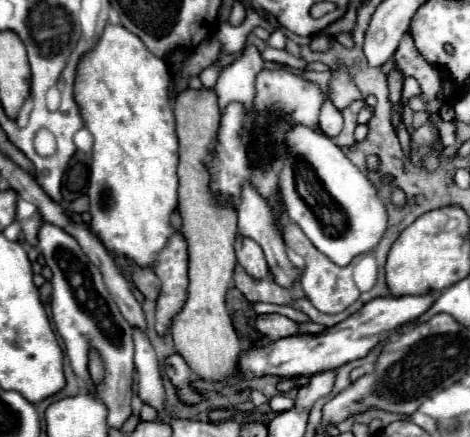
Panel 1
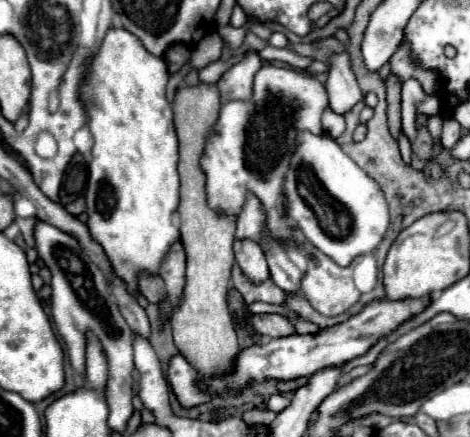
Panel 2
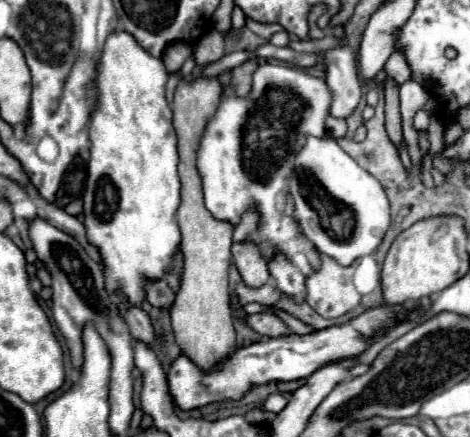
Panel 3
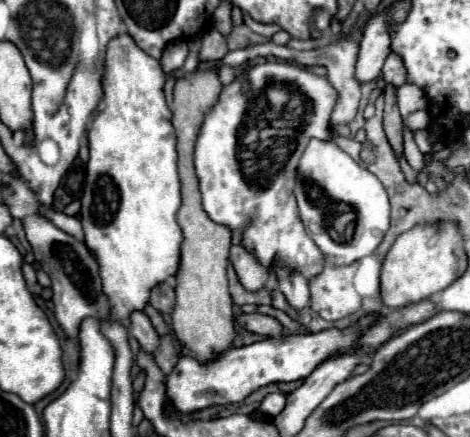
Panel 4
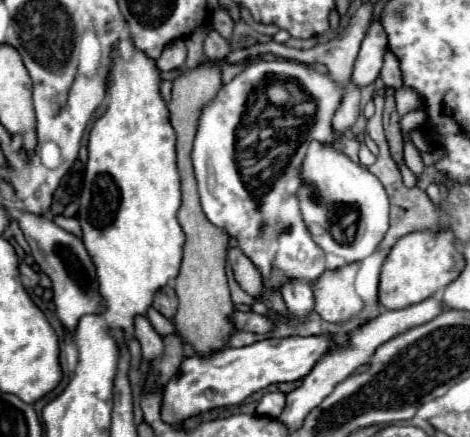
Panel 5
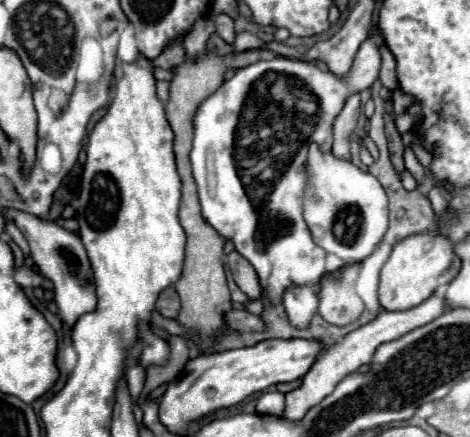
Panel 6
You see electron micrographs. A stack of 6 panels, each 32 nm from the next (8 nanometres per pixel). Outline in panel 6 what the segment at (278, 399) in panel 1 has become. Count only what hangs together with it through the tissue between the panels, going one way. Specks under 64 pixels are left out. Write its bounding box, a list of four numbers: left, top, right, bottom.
[256,392,284,416]

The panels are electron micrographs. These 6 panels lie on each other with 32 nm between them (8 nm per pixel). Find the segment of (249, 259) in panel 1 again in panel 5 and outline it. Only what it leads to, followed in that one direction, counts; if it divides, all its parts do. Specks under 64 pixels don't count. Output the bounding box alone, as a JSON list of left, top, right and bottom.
[228,248,264,298]

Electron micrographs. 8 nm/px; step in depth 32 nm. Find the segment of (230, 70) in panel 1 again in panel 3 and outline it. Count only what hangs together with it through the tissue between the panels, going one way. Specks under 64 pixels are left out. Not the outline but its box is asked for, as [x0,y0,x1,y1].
[230,60,258,96]

